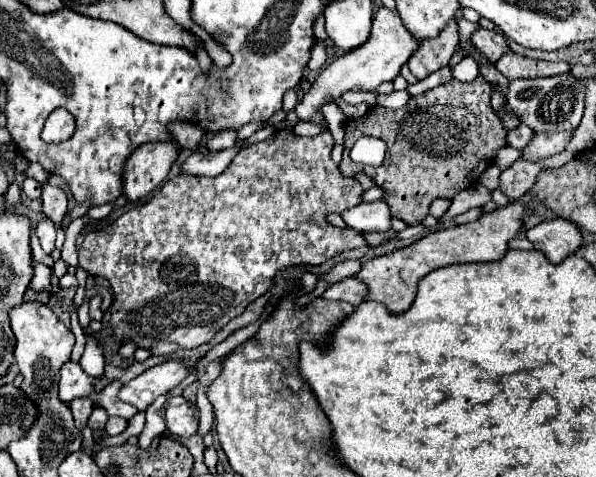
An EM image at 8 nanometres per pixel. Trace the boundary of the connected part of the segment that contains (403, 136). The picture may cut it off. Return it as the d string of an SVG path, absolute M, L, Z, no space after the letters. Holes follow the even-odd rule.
M477 77L471 83L461 83L457 79L451 79L447 83L441 83L435 89L429 89L417 97L411 97L405 107L393 111L393 109L379 109L371 107L363 117L347 119L345 121L345 153L343 161L339 165L339 171L347 177L353 177L357 171L363 171L369 175L381 189L385 189L385 203L391 209L391 215L397 219L403 219L409 225L419 225L427 215L433 199L449 197L453 199L459 191L473 185L473 181L479 179L479 175L493 163L495 153L507 145L507 129L503 127L501 119L491 107L491 83L483 77ZM359 137L377 137L387 145L387 159L379 167L369 167L361 163L353 163L349 157L349 151L353 143Z

